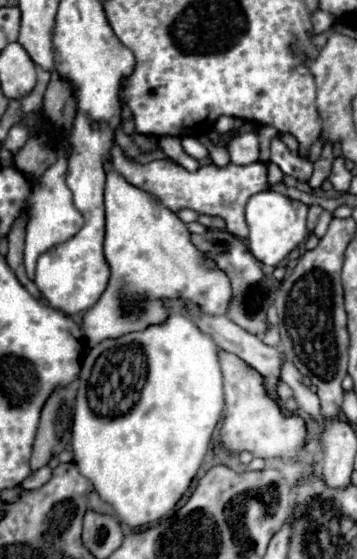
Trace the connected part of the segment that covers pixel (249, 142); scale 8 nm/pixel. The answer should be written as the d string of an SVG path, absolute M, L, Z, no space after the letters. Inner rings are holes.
M252 132L232 138L226 148L234 164L252 164L258 160L258 138Z

